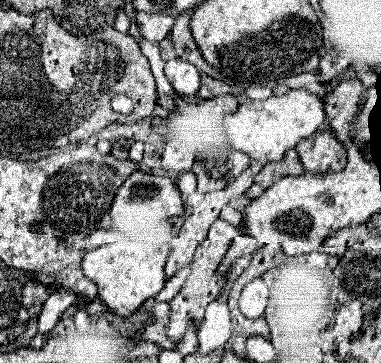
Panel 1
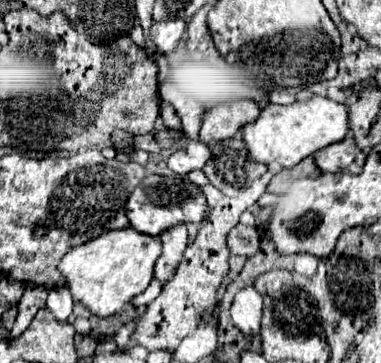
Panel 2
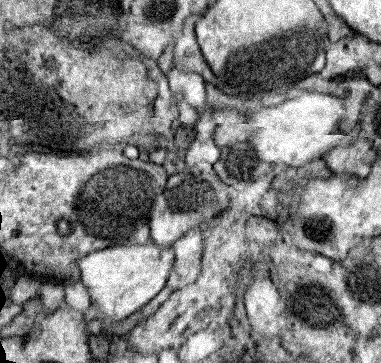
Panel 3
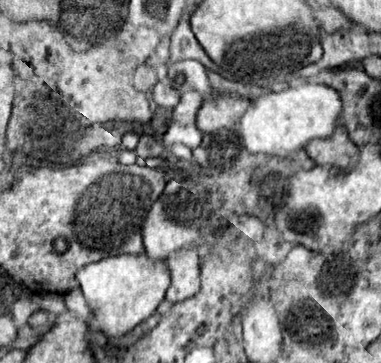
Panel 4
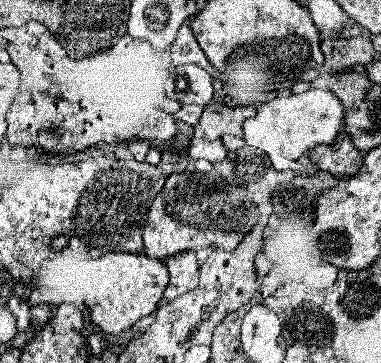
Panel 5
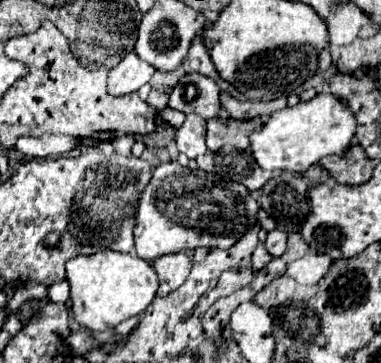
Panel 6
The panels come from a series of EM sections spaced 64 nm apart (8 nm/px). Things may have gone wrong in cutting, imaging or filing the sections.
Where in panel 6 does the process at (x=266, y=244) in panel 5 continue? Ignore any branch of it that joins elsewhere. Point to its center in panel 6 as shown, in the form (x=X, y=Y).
(x=276, y=243)

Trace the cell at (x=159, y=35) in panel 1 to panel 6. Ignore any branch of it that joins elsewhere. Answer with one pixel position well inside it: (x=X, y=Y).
(x=130, y=74)

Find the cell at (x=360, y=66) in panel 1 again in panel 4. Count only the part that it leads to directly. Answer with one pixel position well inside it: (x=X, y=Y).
(x=377, y=68)

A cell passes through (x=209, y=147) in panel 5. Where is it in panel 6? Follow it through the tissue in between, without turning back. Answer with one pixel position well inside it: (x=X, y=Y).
(x=191, y=141)

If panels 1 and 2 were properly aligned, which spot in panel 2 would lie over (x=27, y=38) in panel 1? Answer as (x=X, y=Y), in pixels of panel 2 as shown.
(x=45, y=35)

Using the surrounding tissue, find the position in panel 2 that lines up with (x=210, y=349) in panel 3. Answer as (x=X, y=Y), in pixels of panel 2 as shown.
(x=197, y=356)

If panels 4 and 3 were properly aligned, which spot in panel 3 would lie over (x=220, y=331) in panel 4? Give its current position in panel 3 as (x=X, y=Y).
(x=221, y=316)

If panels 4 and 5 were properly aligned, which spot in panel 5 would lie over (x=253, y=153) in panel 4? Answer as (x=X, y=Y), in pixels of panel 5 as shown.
(x=277, y=169)

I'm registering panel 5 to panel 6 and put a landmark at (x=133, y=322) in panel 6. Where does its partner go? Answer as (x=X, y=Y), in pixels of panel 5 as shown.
(x=139, y=328)

